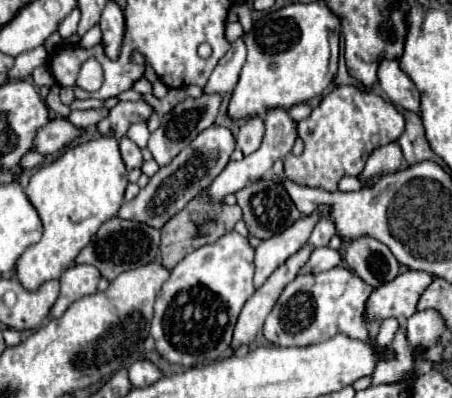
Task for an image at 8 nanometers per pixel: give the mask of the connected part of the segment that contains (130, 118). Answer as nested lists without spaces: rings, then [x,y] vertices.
[[[118,101],[112,109],[108,109],[108,115],[98,121],[98,131],[104,135],[110,129],[116,133],[116,137],[124,137],[130,123],[136,121],[148,121],[152,115],[152,107],[144,101]]]

